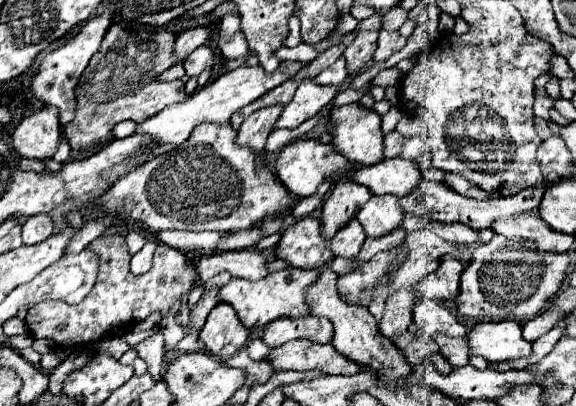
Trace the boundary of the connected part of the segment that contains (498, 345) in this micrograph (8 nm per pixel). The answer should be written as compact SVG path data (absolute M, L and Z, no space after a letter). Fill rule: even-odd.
M517 321L477 323L469 333L469 347L473 355L481 355L491 363L531 355L531 343L521 337L521 325Z

